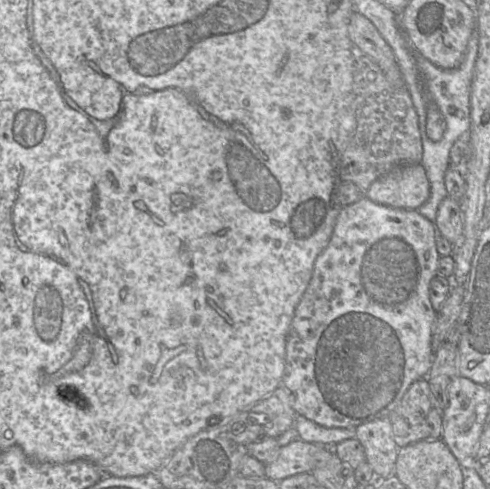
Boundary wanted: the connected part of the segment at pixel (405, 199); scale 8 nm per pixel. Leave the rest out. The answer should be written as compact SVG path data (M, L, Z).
M420 163L405 165L376 179L365 196L380 205L416 210L428 200L430 185Z

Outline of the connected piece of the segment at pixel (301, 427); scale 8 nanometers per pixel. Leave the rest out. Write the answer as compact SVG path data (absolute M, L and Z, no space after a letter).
M296 413L295 427L299 438L308 443L334 447L356 437L356 428L326 428Z

